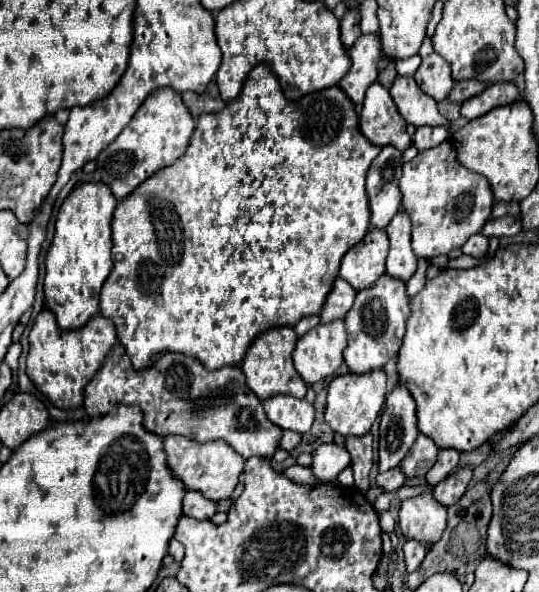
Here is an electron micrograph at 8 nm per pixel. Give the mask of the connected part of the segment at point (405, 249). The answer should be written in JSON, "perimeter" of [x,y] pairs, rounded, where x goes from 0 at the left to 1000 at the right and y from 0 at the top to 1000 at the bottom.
{"perimeter":[[[742,356],[724,380],[716,383],[724,400],[724,427],[716,438],[716,461],[727,471],[742,471],[757,478],[757,471],[772,461],[776,438],[761,417],[761,370],[750,356]]]}

